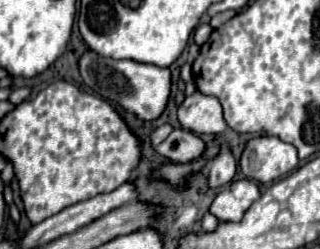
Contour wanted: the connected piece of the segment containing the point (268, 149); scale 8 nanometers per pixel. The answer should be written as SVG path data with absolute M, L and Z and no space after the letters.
M271 135L249 139L239 161L241 171L259 183L269 183L287 175L297 163L297 149Z

